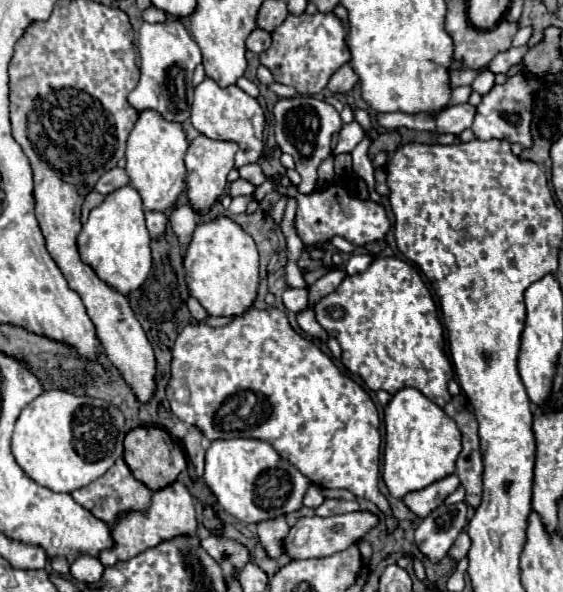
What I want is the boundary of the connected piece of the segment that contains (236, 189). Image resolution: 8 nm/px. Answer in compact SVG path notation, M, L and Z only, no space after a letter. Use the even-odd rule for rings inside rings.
M237 179L235 183L231 183L231 197L237 197L237 195L253 195L253 191L255 191L255 185L251 185L245 179Z

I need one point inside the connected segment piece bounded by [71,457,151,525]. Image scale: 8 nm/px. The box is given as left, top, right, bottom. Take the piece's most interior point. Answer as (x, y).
(116, 492)

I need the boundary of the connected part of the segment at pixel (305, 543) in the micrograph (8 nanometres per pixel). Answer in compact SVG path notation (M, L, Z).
M357 511L357 513L345 513L345 515L333 515L333 517L301 517L289 531L289 535L283 539L285 553L299 561L299 559L319 559L327 557L339 551L345 551L349 545L353 545L357 539L367 535L371 527L375 527L379 521L379 515L369 511Z

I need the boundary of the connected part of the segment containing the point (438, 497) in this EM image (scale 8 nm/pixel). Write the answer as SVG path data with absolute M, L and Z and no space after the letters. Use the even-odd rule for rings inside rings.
M453 473L441 481L431 483L425 489L407 493L403 497L403 503L409 507L409 511L413 515L417 515L417 519L425 519L431 511L435 511L435 507L439 507L455 489L459 487L459 477Z

